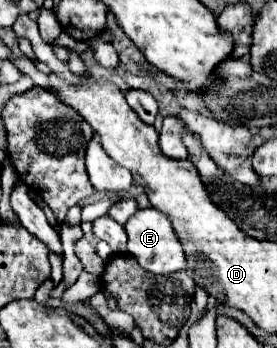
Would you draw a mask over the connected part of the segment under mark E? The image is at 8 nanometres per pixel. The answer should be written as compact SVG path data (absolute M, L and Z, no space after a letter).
M153 207L139 209L125 223L125 231L129 235L129 243L127 243L129 253L147 271L151 271L155 275L167 275L167 273L173 273L173 271L179 271L179 269L187 267L185 265L185 255L183 255L183 247L181 247L179 239L175 239L175 231L171 231L171 223L161 211L155 211Z

